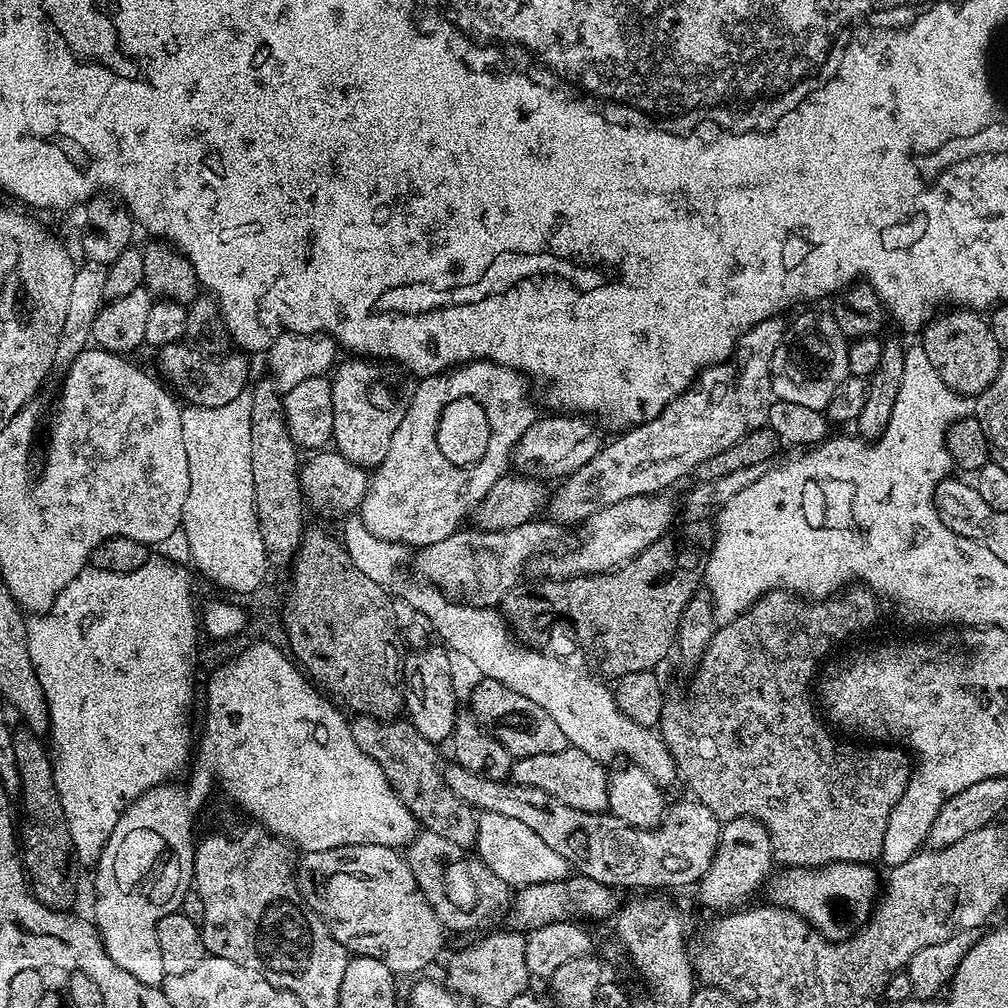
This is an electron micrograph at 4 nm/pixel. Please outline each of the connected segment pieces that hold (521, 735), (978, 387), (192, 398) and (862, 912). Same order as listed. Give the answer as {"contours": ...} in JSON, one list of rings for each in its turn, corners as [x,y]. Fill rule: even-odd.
{"contours":[[[[477,679],[472,688],[472,705],[470,711],[476,721],[514,757],[533,756],[534,754],[558,754],[558,750],[569,747],[566,734],[562,734],[558,722],[542,710],[542,706],[530,702],[522,694],[514,694],[510,686],[502,686],[502,682]]],[[[967,308],[944,311],[924,325],[922,346],[934,365],[934,370],[938,370],[942,382],[946,382],[950,390],[959,396],[981,396],[990,382],[998,378],[1002,349],[991,334],[987,319],[979,311]]],[[[188,342],[167,344],[158,349],[161,372],[159,375],[171,385],[175,395],[185,405],[194,408],[226,406],[226,402],[238,398],[238,394],[244,392],[250,384],[250,379],[248,380],[249,357],[244,354],[228,355],[205,354],[201,349]]],[[[834,862],[815,868],[784,868],[767,881],[768,896],[778,908],[788,908],[828,940],[848,940],[872,915],[878,896],[878,880],[872,864]]]]}

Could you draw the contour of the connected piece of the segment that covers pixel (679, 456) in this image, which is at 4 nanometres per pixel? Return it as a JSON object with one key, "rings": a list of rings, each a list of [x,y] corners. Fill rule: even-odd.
{"rings":[[[772,316],[770,319],[766,319],[764,322],[760,322],[757,326],[752,327],[746,332],[736,343],[736,351],[728,357],[727,360],[722,361],[720,364],[711,364],[709,368],[704,369],[699,376],[696,377],[691,388],[688,388],[682,394],[678,394],[678,398],[674,398],[670,403],[662,410],[662,414],[658,414],[658,418],[654,418],[650,422],[645,424],[638,424],[634,428],[630,428],[619,433],[620,436],[617,440],[612,440],[601,447],[598,454],[594,454],[594,458],[590,458],[590,462],[586,462],[586,466],[578,466],[578,470],[574,470],[571,476],[561,479],[560,484],[556,488],[556,493],[549,495],[546,500],[546,512],[549,517],[557,525],[565,526],[564,524],[576,524],[579,525],[581,522],[588,519],[588,517],[593,516],[593,514],[600,508],[605,508],[606,506],[614,506],[614,502],[622,502],[622,498],[634,498],[635,496],[651,496],[653,494],[663,493],[664,488],[668,488],[671,484],[676,484],[679,482],[683,476],[691,477],[695,473],[696,468],[705,462],[706,459],[711,458],[714,454],[719,454],[722,450],[727,450],[730,446],[733,446],[739,439],[746,438],[746,434],[752,433],[758,428],[765,427],[769,418],[770,406],[772,401],[775,399],[772,390],[772,366],[773,358],[777,349],[785,343],[788,336],[788,324],[787,321],[783,321],[784,318],[780,316]]]}

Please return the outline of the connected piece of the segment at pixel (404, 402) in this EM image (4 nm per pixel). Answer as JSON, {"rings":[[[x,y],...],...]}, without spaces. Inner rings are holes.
{"rings":[[[348,358],[342,364],[330,376],[333,394],[331,443],[351,464],[372,470],[386,458],[394,430],[398,430],[398,422],[402,422],[408,409],[410,392],[404,389],[406,376],[399,367],[375,358]]]}

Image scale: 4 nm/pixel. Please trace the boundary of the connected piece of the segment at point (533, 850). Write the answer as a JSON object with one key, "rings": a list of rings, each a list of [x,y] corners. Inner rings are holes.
{"rings":[[[480,812],[476,822],[475,855],[490,871],[498,874],[502,882],[510,886],[523,886],[525,884],[545,884],[555,880],[566,880],[570,876],[570,865],[562,854],[550,850],[530,826],[518,822],[515,818],[502,818],[502,814],[493,812]]]}

